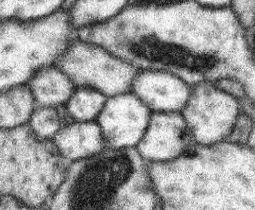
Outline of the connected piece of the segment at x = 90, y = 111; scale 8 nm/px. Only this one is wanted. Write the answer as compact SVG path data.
M79 86L77 94L69 100L68 109L79 122L98 121L111 96L91 86Z

